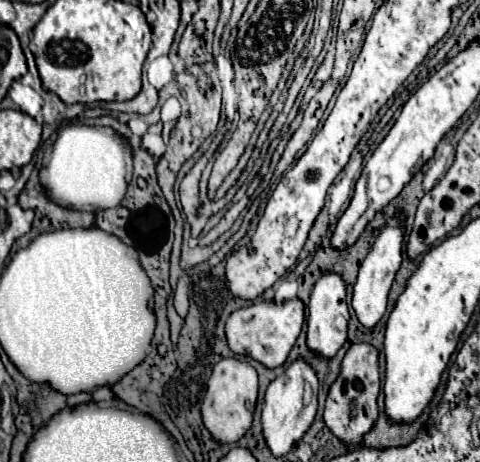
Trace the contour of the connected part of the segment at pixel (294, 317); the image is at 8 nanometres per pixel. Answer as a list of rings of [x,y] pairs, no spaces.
[[[292,299],[288,303],[252,303],[244,309],[234,311],[226,321],[226,337],[228,347],[238,355],[248,355],[260,361],[268,369],[276,369],[284,365],[290,349],[294,347],[304,325],[304,305],[300,299]]]

